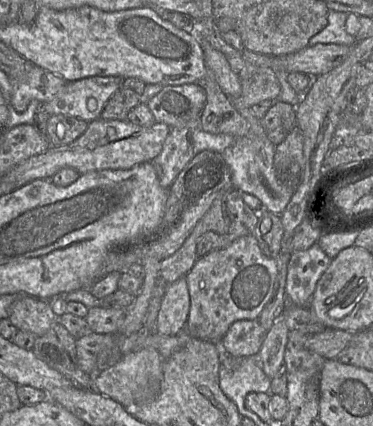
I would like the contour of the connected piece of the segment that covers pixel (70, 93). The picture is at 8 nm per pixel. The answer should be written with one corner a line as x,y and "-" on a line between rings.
94,76
68,82
51,100
44,103
49,115
65,115
88,123
101,117
110,97
121,88
119,76

